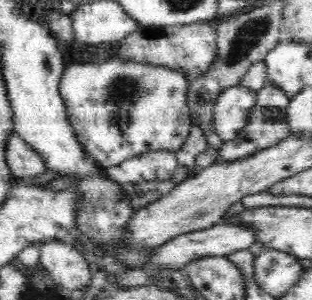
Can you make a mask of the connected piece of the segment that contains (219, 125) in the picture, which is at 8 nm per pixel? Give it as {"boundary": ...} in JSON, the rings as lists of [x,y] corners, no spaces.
{"boundary":[[[236,85],[221,90],[216,98],[212,118],[215,134],[221,140],[236,140],[241,130],[249,121],[251,110],[256,104],[257,92],[246,87]]]}

